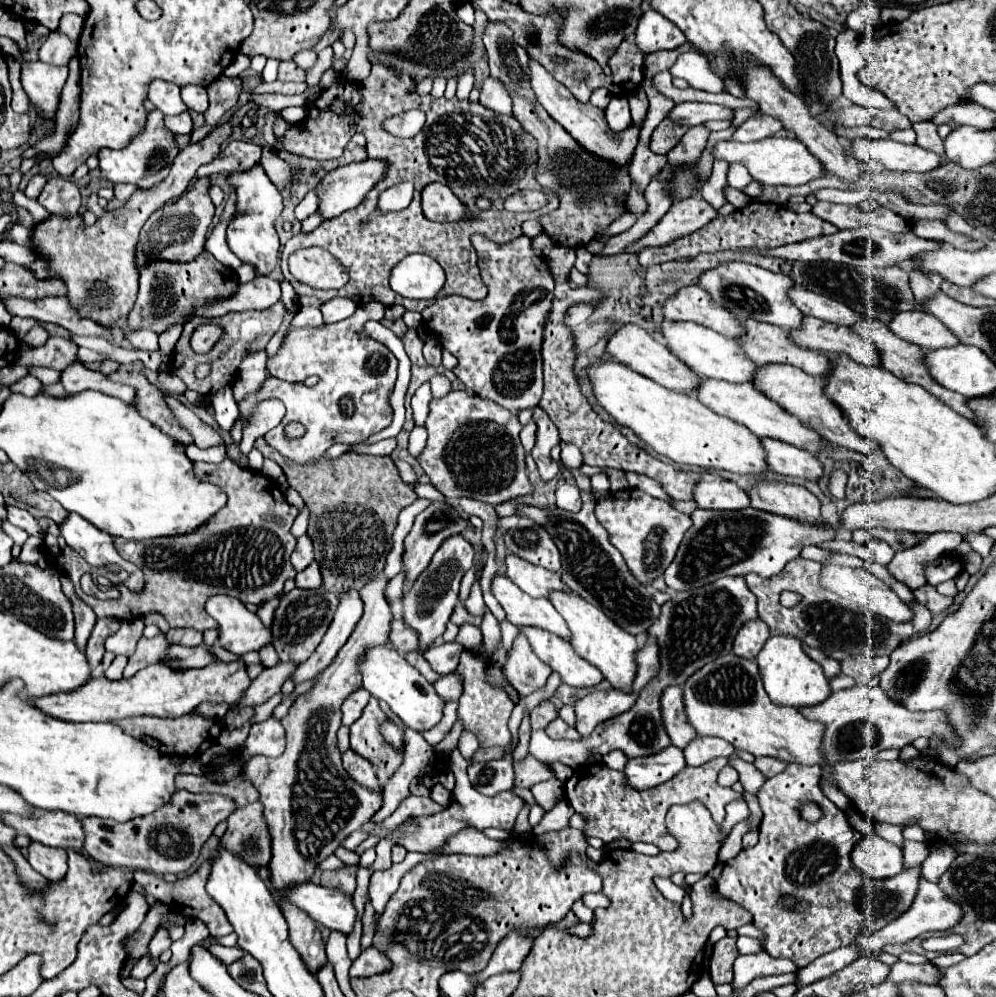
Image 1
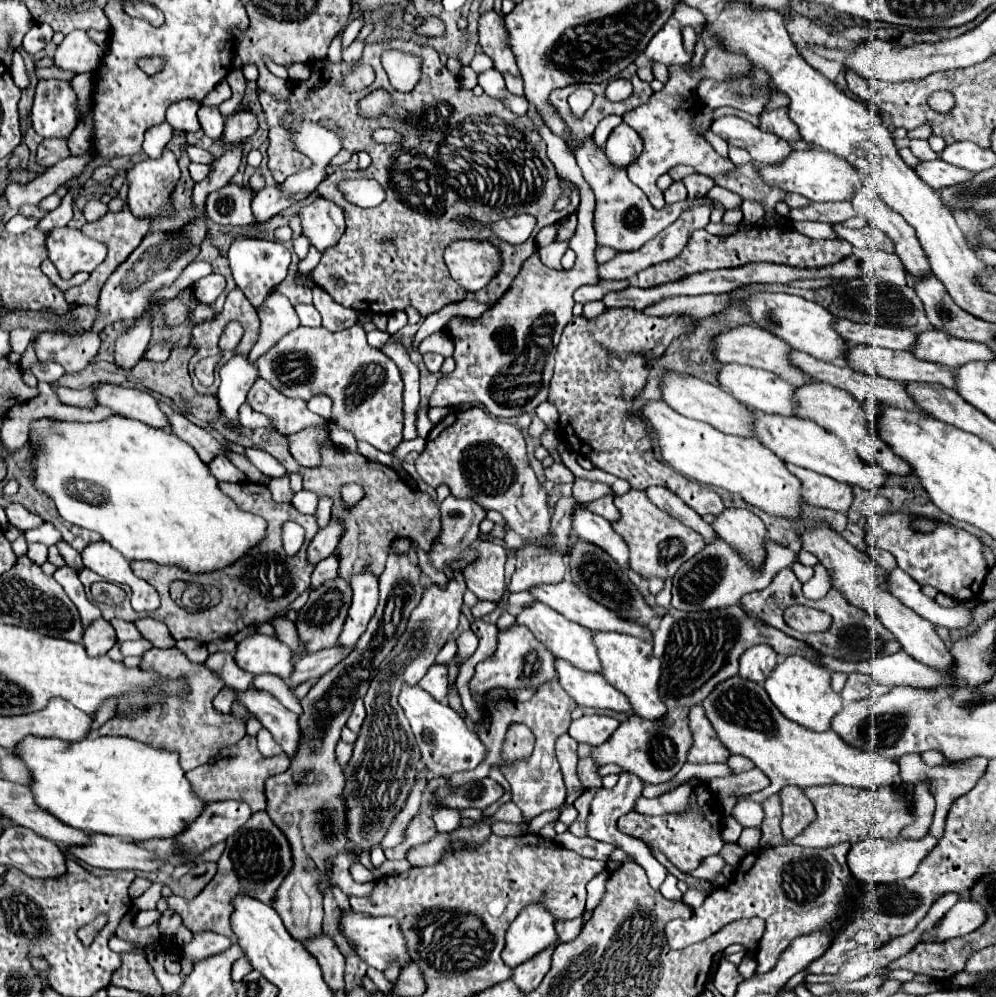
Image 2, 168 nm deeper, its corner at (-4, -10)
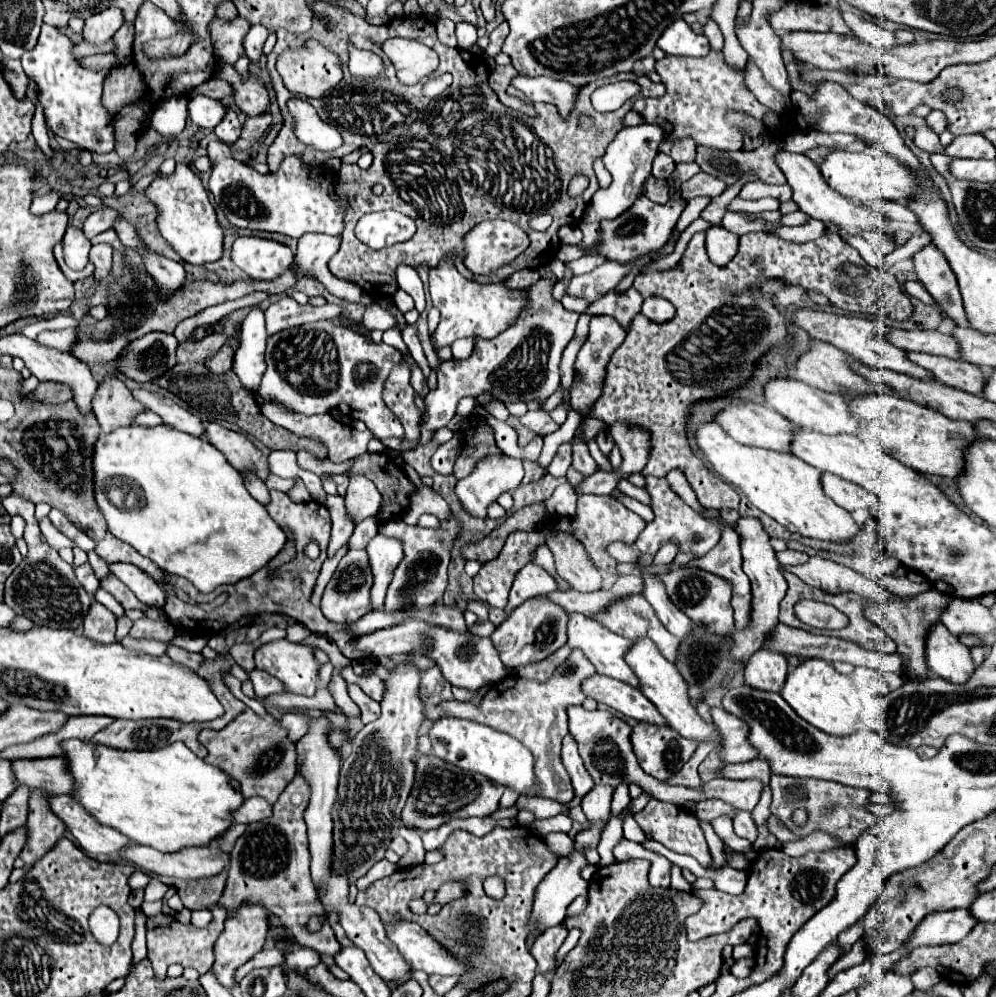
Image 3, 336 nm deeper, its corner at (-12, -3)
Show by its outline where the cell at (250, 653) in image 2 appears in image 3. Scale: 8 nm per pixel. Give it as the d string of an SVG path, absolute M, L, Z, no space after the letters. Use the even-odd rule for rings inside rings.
M287 639L271 641L257 647L255 663L259 669L271 673L283 683L285 693L297 693L313 697L317 689L319 665L313 657L313 649Z

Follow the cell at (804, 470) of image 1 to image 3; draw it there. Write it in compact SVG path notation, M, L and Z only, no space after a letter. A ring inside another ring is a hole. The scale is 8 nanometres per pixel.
M825 473L823 477L823 491L843 509L847 511L857 511L857 509L867 509L867 501L869 501L869 493L851 483L845 481L841 477L835 477L833 473Z

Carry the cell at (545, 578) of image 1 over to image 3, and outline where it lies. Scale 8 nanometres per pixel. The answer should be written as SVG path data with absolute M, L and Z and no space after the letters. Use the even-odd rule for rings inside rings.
M643 595L627 597L623 605L613 605L609 611L597 613L597 621L629 641L639 641L647 637L657 645L667 661L677 661L681 641L675 635L667 633L667 629L655 615L655 609L647 605L647 599Z

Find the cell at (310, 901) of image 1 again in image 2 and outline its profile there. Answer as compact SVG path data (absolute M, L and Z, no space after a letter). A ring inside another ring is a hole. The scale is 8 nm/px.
M341 910L341 918L337 922L339 934L347 940L347 944L351 946L351 950L369 966L377 968L377 970L385 970L387 962L391 958L397 958L399 966L403 966L405 962L409 962L411 958L407 956L405 950L405 940L399 932L399 926L395 924L395 920L391 918L373 918L369 914L361 914L361 912L353 912L353 910Z

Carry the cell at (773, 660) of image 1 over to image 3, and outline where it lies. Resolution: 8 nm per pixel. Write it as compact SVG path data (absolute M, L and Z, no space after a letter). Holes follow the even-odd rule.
M807 659L803 665L789 671L787 681L781 689L781 697L813 727L835 737L847 737L857 731L857 721L861 715L861 701L853 681L833 669L831 663L823 659Z

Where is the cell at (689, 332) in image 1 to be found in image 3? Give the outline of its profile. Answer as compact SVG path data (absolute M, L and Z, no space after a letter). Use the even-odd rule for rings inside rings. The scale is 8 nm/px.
M797 379L769 381L765 387L765 401L771 409L779 411L783 417L787 417L791 423L795 423L801 429L817 431L825 435L841 435L841 433L857 435L859 433L859 421L851 415L849 405L841 395L815 389L803 381L797 381Z

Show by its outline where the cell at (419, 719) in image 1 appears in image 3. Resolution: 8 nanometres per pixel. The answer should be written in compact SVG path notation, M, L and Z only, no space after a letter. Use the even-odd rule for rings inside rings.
M445 717L437 723L433 723L429 731L431 743L433 743L433 753L465 771L481 773L493 783L499 783L507 789L513 789L519 793L519 797L539 797L539 787L537 779L533 773L533 755L527 747L523 747L519 741L515 741L507 733L499 733L487 725L479 725L475 721L467 719L453 719Z

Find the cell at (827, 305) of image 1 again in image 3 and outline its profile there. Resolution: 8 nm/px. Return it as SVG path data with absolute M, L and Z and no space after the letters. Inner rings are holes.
M891 329L889 341L895 347L905 349L905 351L941 355L941 357L949 357L949 359L961 359L961 349L959 349L959 343L955 341L955 337L953 335L943 335L941 331Z

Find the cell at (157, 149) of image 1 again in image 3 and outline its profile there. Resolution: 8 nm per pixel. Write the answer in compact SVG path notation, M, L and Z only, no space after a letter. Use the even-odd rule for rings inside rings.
M179 163L171 177L155 177L145 191L159 209L159 231L169 245L181 255L183 261L193 265L205 265L217 261L223 255L223 227L217 221L217 213L203 189L201 179L185 163Z

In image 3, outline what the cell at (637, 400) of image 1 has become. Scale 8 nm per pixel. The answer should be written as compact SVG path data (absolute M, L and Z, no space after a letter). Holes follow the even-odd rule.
M717 423L703 425L699 431L695 431L693 439L699 447L699 453L721 477L737 485L757 509L773 517L787 531L799 533L801 537L835 543L853 541L861 533L861 527L855 523L851 513L835 505L835 501L823 493L821 471L807 465L799 457L733 441Z

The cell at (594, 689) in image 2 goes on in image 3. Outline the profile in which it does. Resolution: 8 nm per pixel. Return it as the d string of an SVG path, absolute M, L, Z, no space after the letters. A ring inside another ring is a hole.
M595 675L583 683L583 691L587 697L593 697L599 703L609 705L615 711L621 711L625 717L633 717L635 721L651 723L651 725L667 725L657 707L643 695L639 689L631 689L621 681Z

